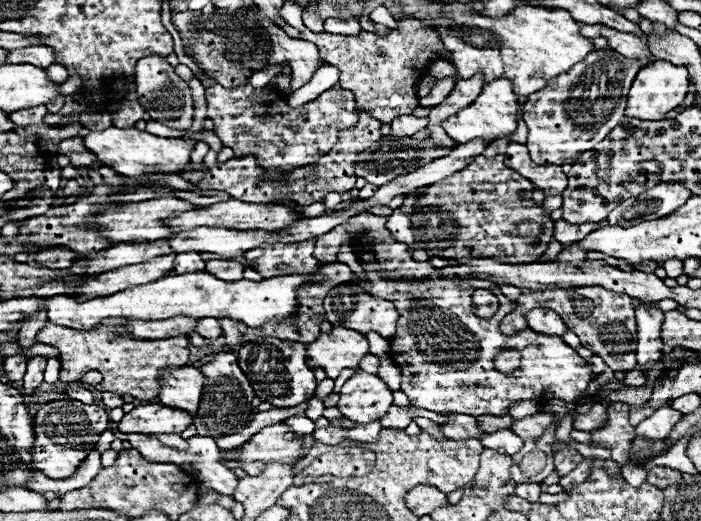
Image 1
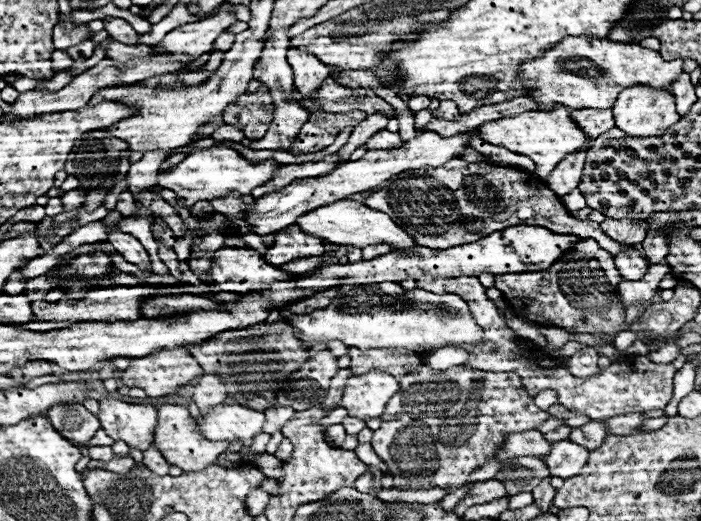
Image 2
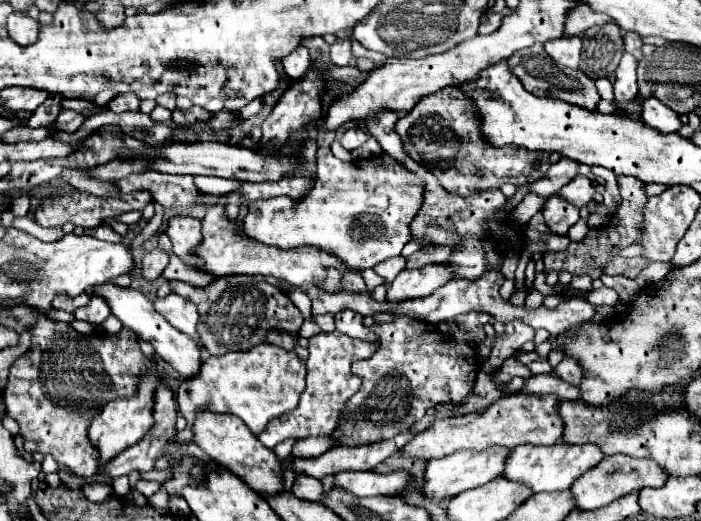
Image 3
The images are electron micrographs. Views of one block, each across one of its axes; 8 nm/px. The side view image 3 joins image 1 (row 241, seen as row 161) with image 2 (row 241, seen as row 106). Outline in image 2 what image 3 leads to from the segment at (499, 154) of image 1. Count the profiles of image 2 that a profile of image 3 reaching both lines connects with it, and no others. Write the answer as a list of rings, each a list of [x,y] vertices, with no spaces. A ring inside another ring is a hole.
[[[452,158],[450,162],[446,162],[444,166],[438,166],[438,168],[426,168],[426,170],[418,170],[418,172],[398,174],[386,186],[382,186],[382,190],[372,192],[366,198],[366,206],[386,212],[398,226],[402,226],[414,238],[414,242],[418,246],[432,246],[432,248],[460,246],[464,242],[476,242],[476,240],[492,234],[496,230],[504,230],[508,226],[518,226],[520,222],[524,222],[524,224],[544,226],[552,232],[566,232],[566,234],[578,234],[580,238],[594,238],[610,254],[618,254],[618,252],[624,252],[626,248],[632,248],[628,244],[618,244],[612,238],[608,238],[600,230],[598,222],[576,220],[572,216],[568,216],[568,210],[564,208],[562,200],[546,186],[546,182],[542,178],[536,178],[534,172],[520,170],[520,168],[516,170],[516,168],[508,168],[508,166],[496,166],[492,162],[466,162],[466,160],[460,160],[460,158]],[[432,216],[436,216],[436,218],[450,216],[452,222],[440,226],[442,234],[424,234],[424,232],[420,232],[424,226],[432,226],[428,222],[422,222],[422,218],[432,218]]]

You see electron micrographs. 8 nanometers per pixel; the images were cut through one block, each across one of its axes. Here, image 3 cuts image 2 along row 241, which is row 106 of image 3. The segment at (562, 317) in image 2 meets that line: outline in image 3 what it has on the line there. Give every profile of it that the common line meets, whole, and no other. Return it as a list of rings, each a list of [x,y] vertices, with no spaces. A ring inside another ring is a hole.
[[[543,44],[536,45],[537,54],[532,54],[532,46],[530,50],[522,50],[512,54],[512,58],[508,58],[508,66],[510,70],[520,78],[520,82],[524,84],[524,88],[536,96],[550,96],[550,98],[558,98],[558,100],[566,100],[570,104],[576,104],[580,108],[586,110],[596,110],[596,102],[598,102],[598,92],[594,86],[594,80],[588,78],[584,72],[580,70],[564,70],[558,68],[552,58],[548,58],[548,54],[544,54]]]

